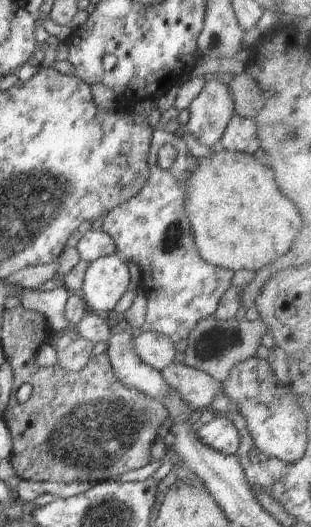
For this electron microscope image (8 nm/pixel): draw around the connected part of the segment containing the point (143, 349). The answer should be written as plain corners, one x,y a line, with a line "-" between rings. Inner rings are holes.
142,332
134,337
133,351
143,363
158,373
173,363
176,353
172,343
164,335
155,332

